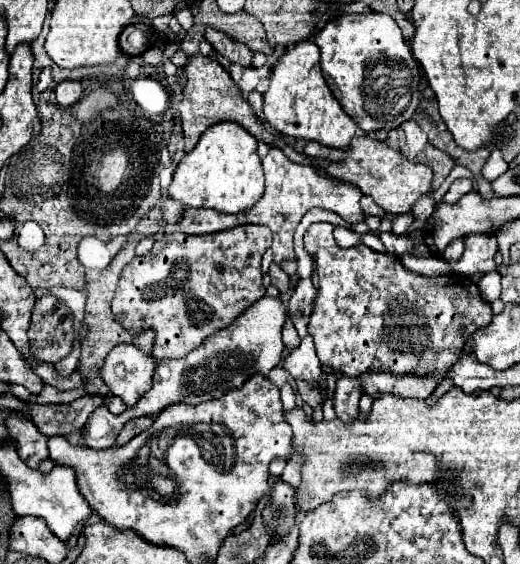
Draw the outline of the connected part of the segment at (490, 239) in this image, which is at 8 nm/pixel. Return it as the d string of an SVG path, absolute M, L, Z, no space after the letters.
M469 234L465 236L463 256L451 264L451 270L463 276L495 270L493 256L497 254L497 238L495 234Z

